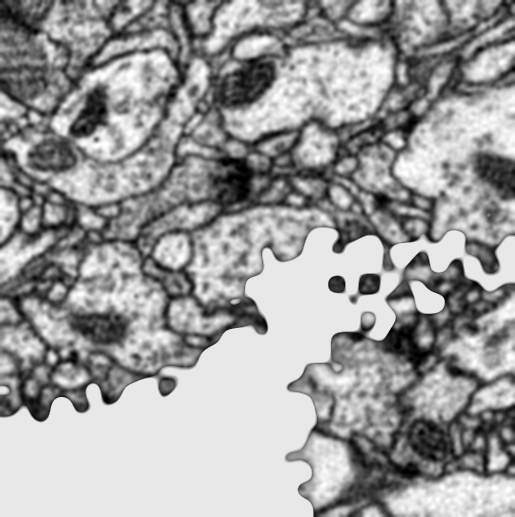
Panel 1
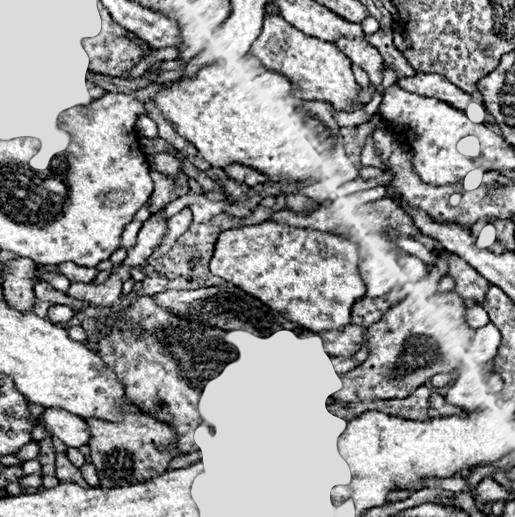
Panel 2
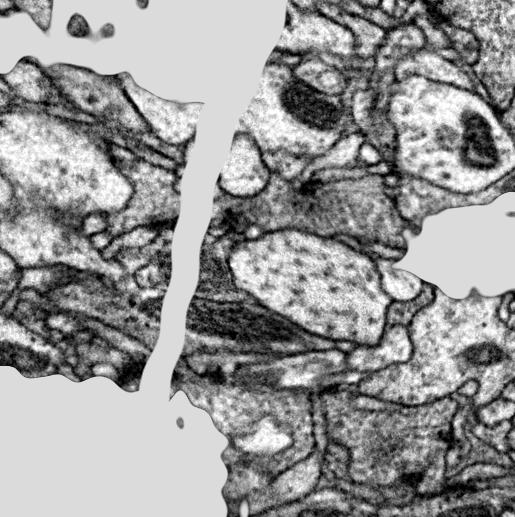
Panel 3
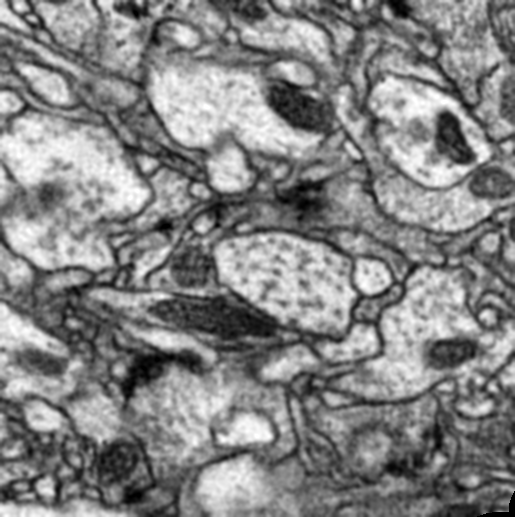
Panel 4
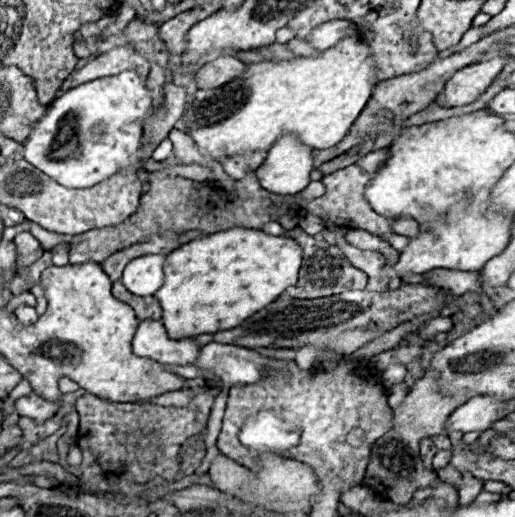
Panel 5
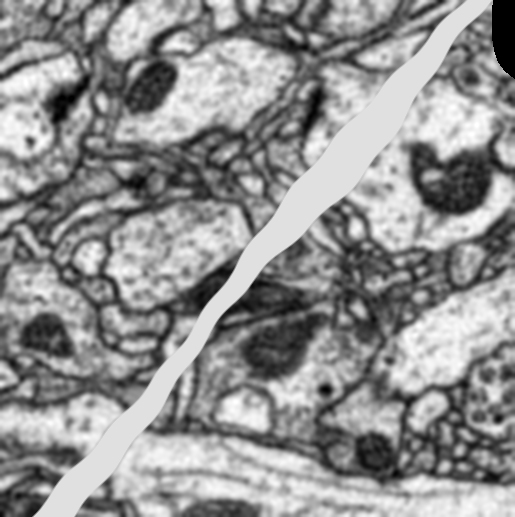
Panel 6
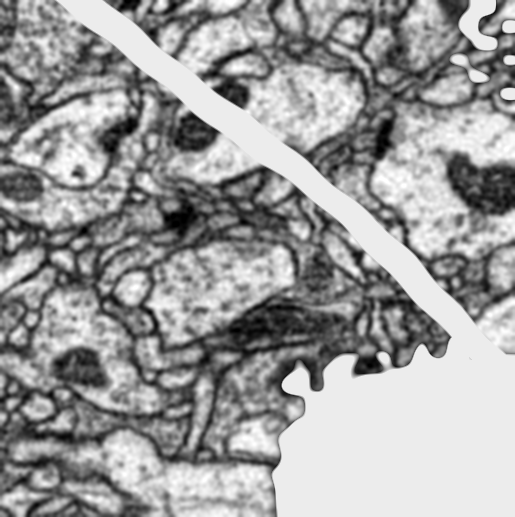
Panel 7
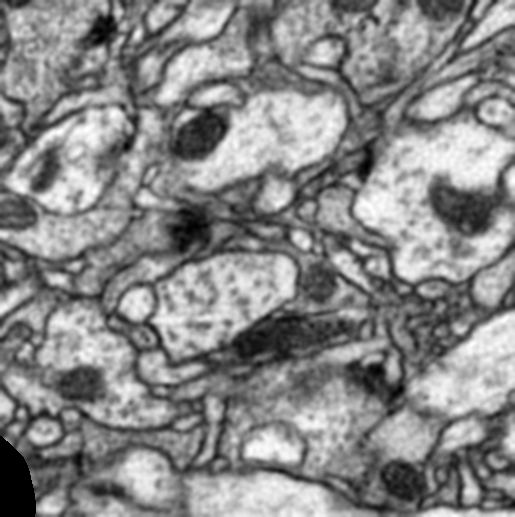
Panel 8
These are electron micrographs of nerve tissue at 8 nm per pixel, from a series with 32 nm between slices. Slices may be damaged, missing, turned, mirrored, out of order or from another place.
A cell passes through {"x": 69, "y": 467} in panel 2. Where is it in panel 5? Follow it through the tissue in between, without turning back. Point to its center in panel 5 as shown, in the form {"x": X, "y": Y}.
{"x": 448, "y": 492}

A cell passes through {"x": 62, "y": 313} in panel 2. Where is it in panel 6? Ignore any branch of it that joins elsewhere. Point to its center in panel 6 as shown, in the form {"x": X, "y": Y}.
{"x": 419, "y": 297}

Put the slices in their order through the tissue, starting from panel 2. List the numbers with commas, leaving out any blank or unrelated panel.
2, 6, 7, 8, 1, 4, 5, 3

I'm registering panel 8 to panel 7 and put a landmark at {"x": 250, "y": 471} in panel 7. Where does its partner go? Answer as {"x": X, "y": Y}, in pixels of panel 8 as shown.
{"x": 265, "y": 478}

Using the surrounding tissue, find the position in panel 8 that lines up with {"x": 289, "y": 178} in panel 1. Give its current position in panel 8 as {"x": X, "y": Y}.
{"x": 250, "y": 224}

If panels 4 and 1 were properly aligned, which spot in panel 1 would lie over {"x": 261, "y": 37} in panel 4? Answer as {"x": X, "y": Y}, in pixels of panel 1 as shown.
{"x": 285, "y": 11}

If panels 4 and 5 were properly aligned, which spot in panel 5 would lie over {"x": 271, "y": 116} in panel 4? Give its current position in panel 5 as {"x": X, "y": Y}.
{"x": 243, "y": 116}

